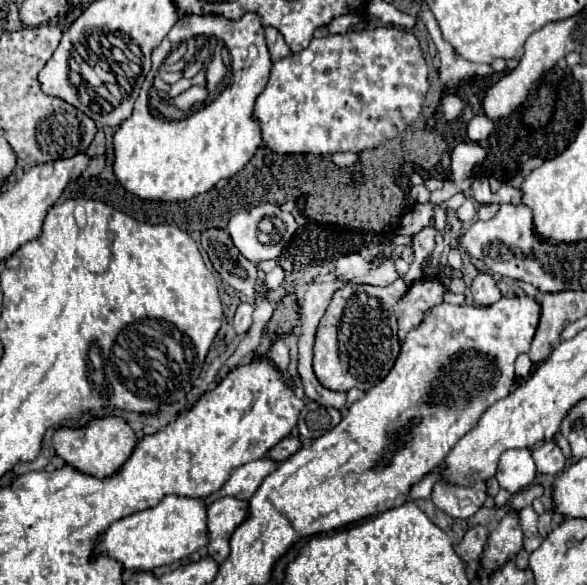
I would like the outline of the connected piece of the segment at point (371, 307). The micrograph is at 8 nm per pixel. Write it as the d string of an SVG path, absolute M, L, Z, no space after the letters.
M397 279L387 287L345 285L333 295L327 313L319 323L313 347L313 371L323 387L331 391L349 391L353 387L369 391L387 377L401 349L393 305L405 291L405 281Z

